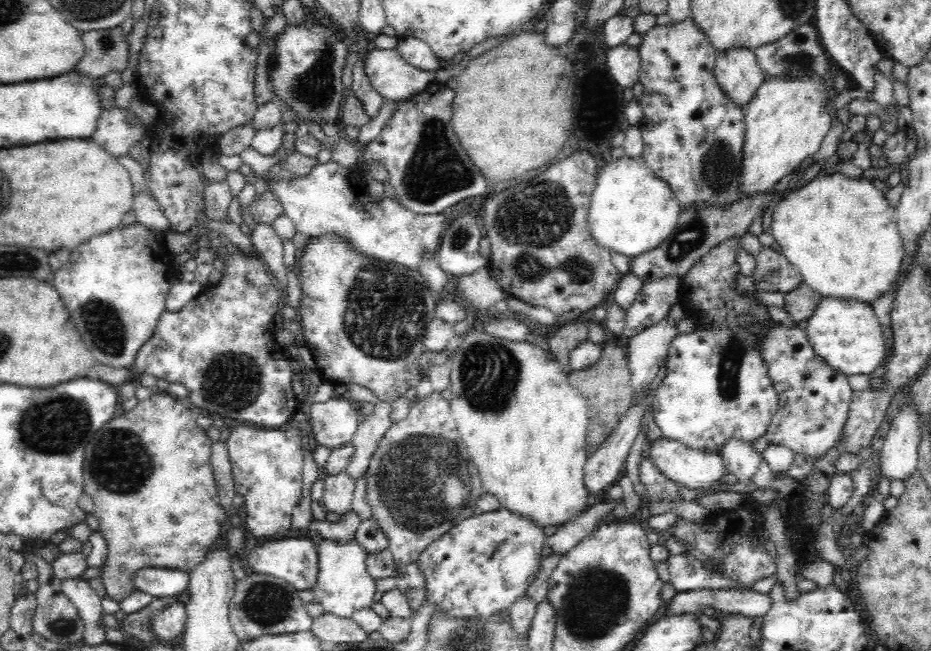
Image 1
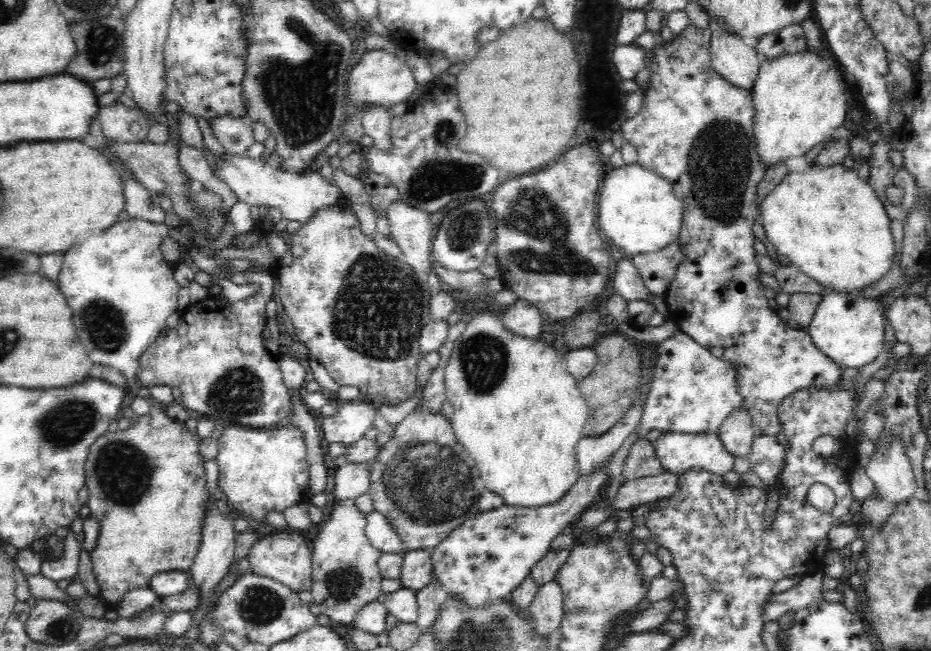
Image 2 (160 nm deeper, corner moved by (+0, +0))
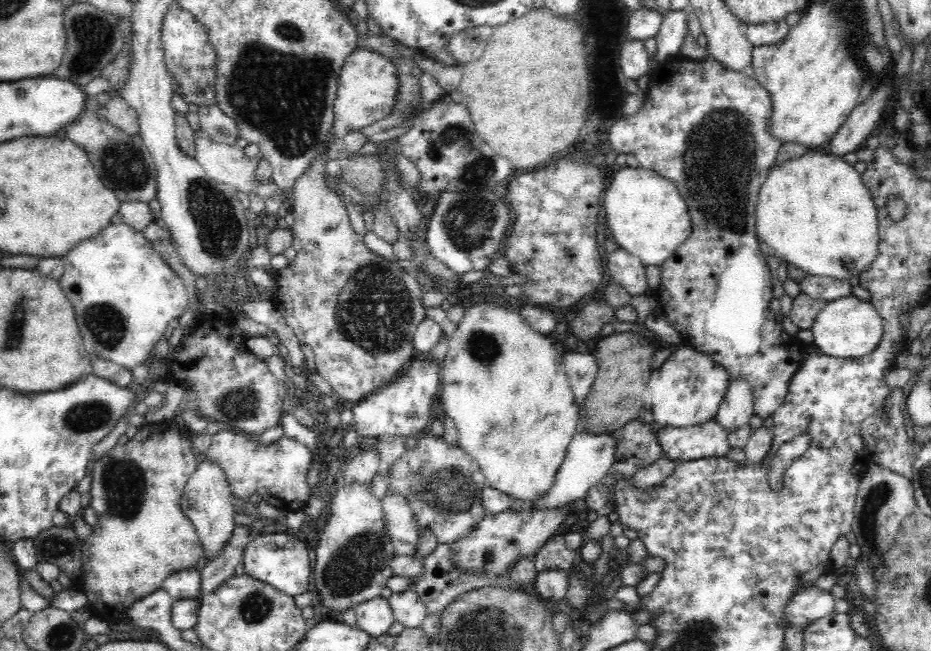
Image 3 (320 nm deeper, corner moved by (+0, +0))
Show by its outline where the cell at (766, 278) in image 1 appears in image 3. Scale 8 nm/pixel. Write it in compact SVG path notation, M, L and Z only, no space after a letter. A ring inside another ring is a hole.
M806 275L799 283L801 292L814 300L831 301L851 294L852 285L846 279Z

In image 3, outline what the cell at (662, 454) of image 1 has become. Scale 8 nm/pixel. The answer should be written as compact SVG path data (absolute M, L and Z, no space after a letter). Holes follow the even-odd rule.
M715 418L692 427L662 427L655 431L655 435L662 447L663 455L674 462L725 456L730 448L728 431Z

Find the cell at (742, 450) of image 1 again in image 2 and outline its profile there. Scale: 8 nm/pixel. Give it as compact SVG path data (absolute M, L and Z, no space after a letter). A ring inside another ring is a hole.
M746 407L736 408L736 411L726 416L723 424L720 424L717 435L730 454L747 457L754 438L753 425L749 410Z

